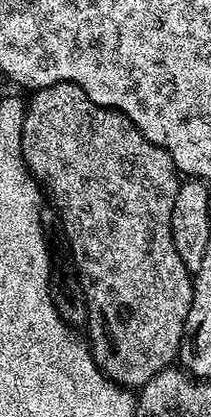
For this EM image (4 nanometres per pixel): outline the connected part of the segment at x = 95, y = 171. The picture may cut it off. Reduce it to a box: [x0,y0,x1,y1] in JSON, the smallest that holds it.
[22,81,193,390]

